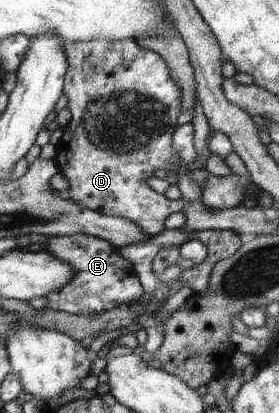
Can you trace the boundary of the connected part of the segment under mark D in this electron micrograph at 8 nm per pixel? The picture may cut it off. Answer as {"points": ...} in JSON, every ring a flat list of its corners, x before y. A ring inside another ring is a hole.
{"points":[[120,39,117,42,107,42,106,40,92,40,87,42,64,42,62,50,65,52,67,71,64,75,63,95,67,97,67,109,71,111,71,119,63,129,63,135,59,142,55,145,56,156,55,164,59,166,59,170,69,181,69,190,65,192,73,202,89,209,95,210,101,214,121,217,135,223,143,234,149,236,159,235,161,231,165,231,165,220,172,213,181,212,184,207,184,201,180,198,178,201,167,199,164,194,153,191,147,185,147,179,150,180,157,170,170,170,171,164,181,164,181,157,177,155,177,151,173,148,173,132,178,128,177,117,182,113,182,91,180,85,171,77,166,61,154,51,147,49,138,42,131,39]]}

